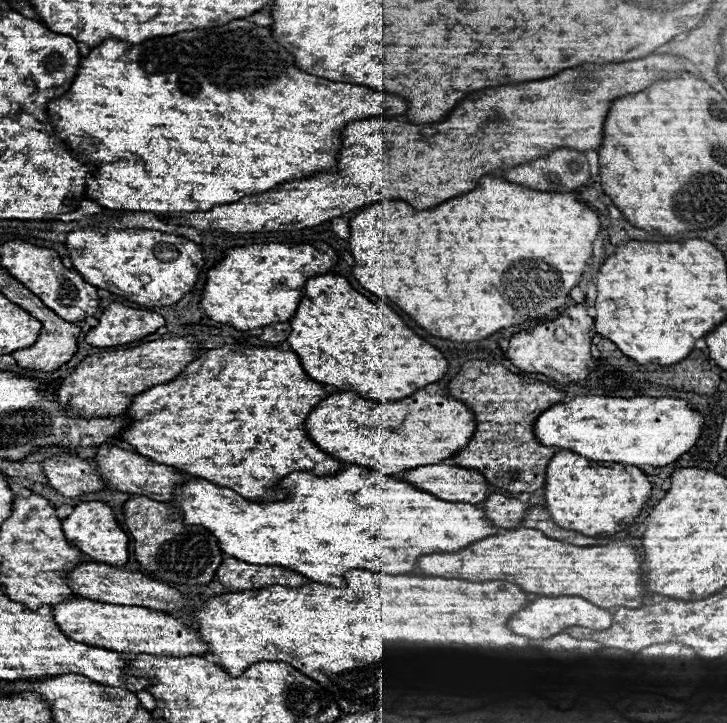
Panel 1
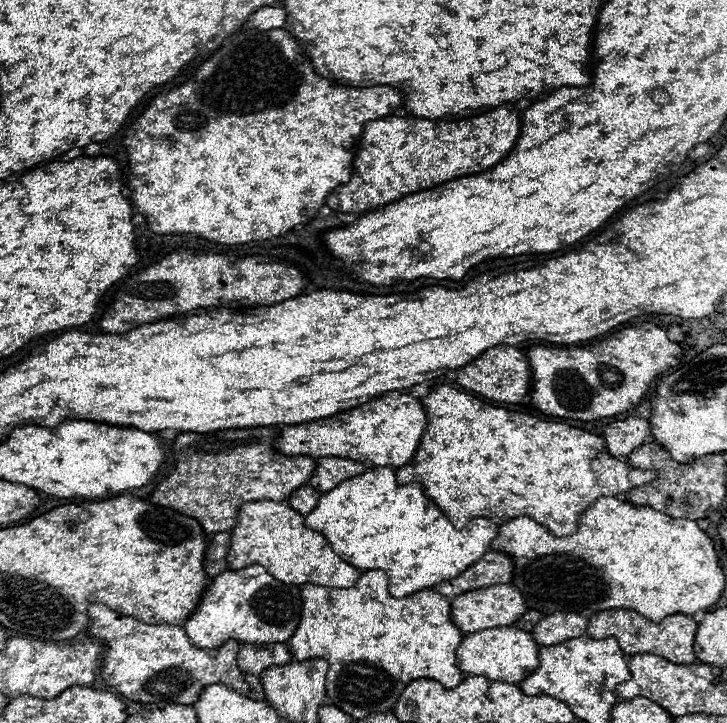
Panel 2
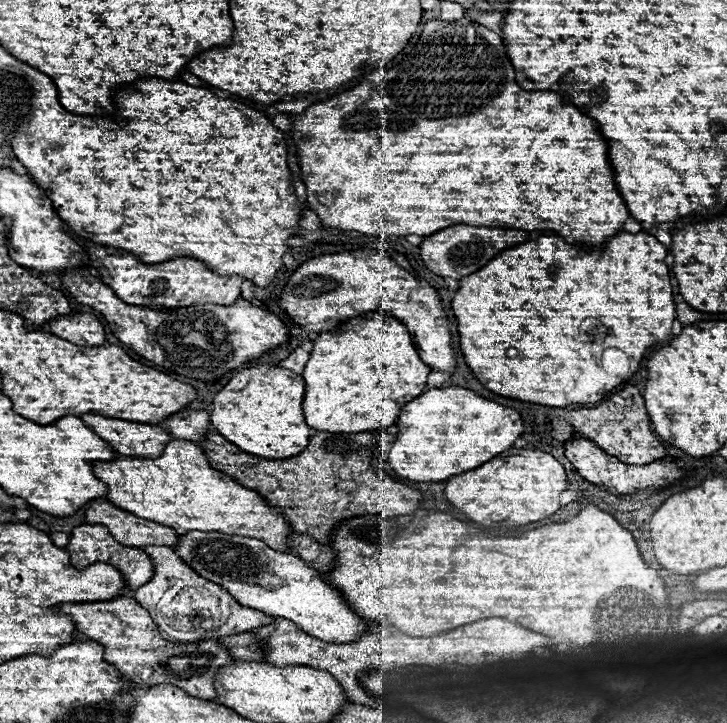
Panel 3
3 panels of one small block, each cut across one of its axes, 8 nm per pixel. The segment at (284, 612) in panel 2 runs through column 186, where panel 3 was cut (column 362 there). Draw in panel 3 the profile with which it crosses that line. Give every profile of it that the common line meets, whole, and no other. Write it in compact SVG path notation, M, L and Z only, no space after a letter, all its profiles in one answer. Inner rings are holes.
M194 530L182 536L174 550L192 570L196 570L202 578L226 588L242 606L260 610L274 618L292 620L298 628L310 636L316 636L318 640L348 644L370 630L370 624L348 606L344 594L330 586L320 572L292 554L272 550L262 540Z

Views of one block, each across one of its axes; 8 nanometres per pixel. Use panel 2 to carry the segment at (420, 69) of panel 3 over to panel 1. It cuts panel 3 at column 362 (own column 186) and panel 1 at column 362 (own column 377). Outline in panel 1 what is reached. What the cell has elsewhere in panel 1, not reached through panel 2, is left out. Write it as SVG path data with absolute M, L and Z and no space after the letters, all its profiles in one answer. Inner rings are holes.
M232 20L230 24L206 28L204 32L202 30L178 32L174 36L164 36L164 38L160 36L160 38L146 40L144 44L106 40L104 44L92 48L88 56L82 56L80 72L76 72L76 80L72 82L72 88L62 98L52 100L48 104L48 118L52 120L52 126L56 128L60 138L72 148L72 154L80 162L96 164L94 166L96 170L86 180L86 196L90 200L112 210L132 210L132 212L142 210L142 212L168 216L168 214L208 212L214 206L232 204L244 196L268 192L270 188L290 180L302 180L318 172L336 172L336 152L340 150L340 132L348 122L381 115L403 115L408 110L408 106L408 101L398 95L312 76L296 66L294 56L290 56L290 52L276 42L268 26L258 26L246 20Z

